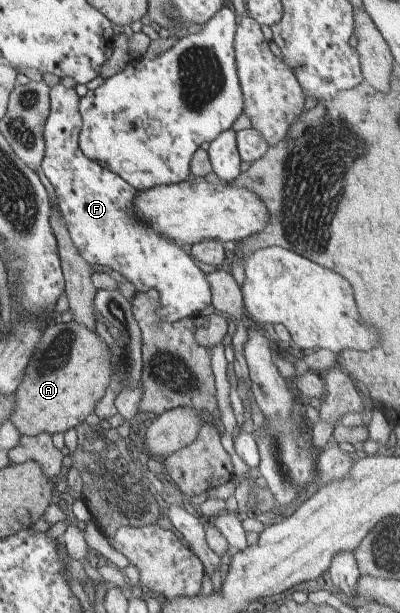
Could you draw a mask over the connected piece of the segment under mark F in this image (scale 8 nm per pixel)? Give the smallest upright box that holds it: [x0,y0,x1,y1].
[41,83,211,321]

